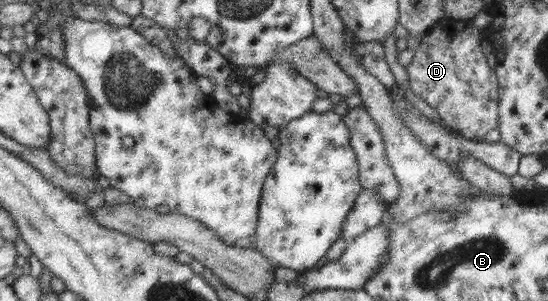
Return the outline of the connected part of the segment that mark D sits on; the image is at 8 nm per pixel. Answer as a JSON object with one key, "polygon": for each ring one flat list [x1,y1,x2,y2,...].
{"polygon":[[443,18,437,25,422,36,420,46,414,53,410,66,406,68,408,84,416,96,420,96,440,116,441,120,458,134,470,140,484,140,486,133,499,123,499,108,497,107,498,79,494,68,490,68,486,55,480,46,483,40,482,31,474,27,472,20]]}

